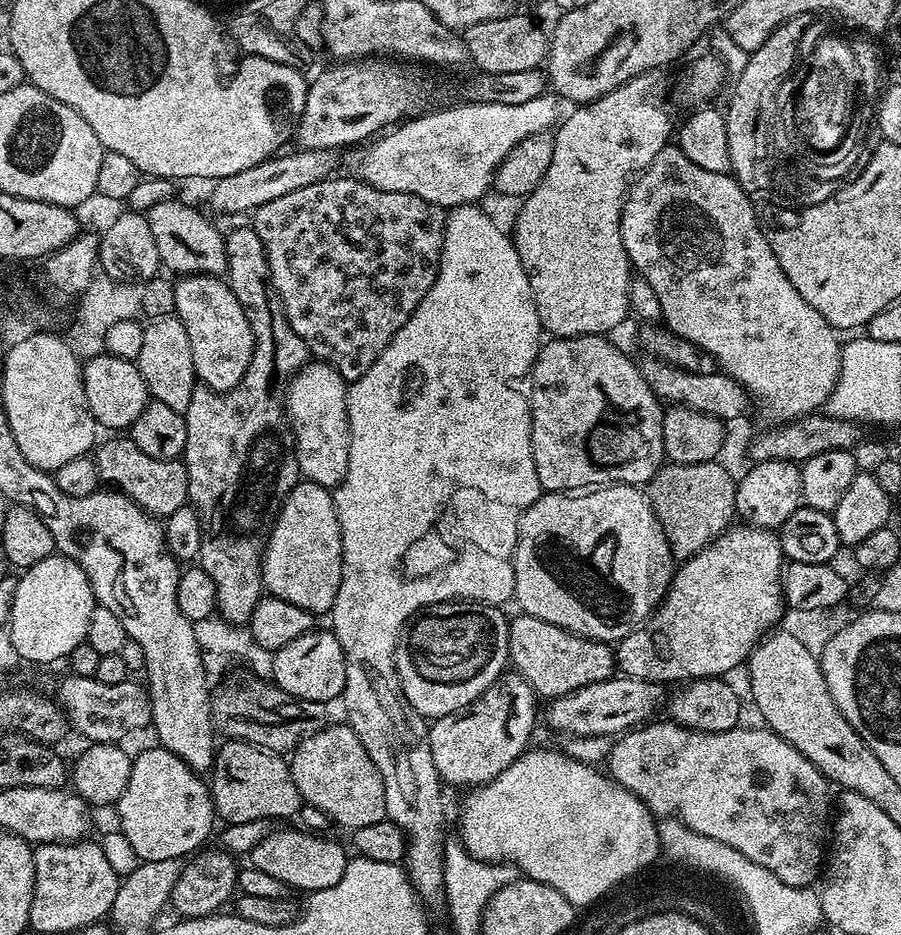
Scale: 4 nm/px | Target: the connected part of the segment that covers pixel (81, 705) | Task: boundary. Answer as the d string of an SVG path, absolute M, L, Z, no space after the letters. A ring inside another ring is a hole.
M65 675L60 684L58 703L68 714L71 727L93 744L120 744L131 732L148 728L152 723L152 699L143 683L135 684L132 678L107 684L91 676Z

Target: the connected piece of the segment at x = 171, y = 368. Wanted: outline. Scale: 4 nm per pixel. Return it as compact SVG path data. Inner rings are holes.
M176 315L151 321L144 329L142 350L134 363L148 387L148 395L158 402L166 402L170 410L186 411L190 406L190 394L198 383L194 370L194 354L190 354L190 338L186 338L186 326Z

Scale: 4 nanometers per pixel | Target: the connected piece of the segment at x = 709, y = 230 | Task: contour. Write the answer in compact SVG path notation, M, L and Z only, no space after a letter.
M669 144L658 152L654 158L654 162L650 162L644 167L644 171L632 181L628 189L628 197L624 199L624 209L622 210L622 218L620 219L620 233L622 234L622 246L626 246L626 254L628 261L632 263L633 269L646 282L650 282L650 287L654 290L654 294L658 294L658 302L662 302L662 320L669 332L673 332L675 336L680 336L683 340L689 340L694 346L698 346L708 356L711 356L713 361L718 365L719 371L723 372L725 376L732 376L738 383L742 385L745 392L753 401L760 403L760 408L766 415L772 419L772 422L787 422L789 420L796 420L799 416L811 416L819 413L825 407L827 399L830 398L831 392L835 388L835 384L839 378L840 368L840 354L842 347L841 333L837 329L830 326L830 322L826 322L826 318L822 318L822 314L818 314L818 310L814 310L814 306L810 306L810 302L806 302L806 298L802 298L802 294L798 294L798 290L794 290L794 286L790 286L790 278L786 278L786 274L782 274L782 266L778 266L778 258L774 258L774 254L768 245L768 239L764 237L764 229L761 221L756 220L756 208L752 205L753 197L744 191L742 185L735 180L728 172L715 172L714 170L702 170L702 166L694 166L694 162L690 162L690 158L686 158L686 154L674 144Z

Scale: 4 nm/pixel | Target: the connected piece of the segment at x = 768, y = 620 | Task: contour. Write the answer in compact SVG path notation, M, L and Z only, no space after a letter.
M751 526L729 528L673 571L672 585L650 620L652 636L644 632L643 627L638 627L619 641L614 648L617 669L626 676L654 680L657 684L668 686L671 680L691 682L720 678L728 674L724 672L734 671L739 664L741 667L762 637L779 625L776 623L786 611L782 579L785 564L786 557L775 531Z

